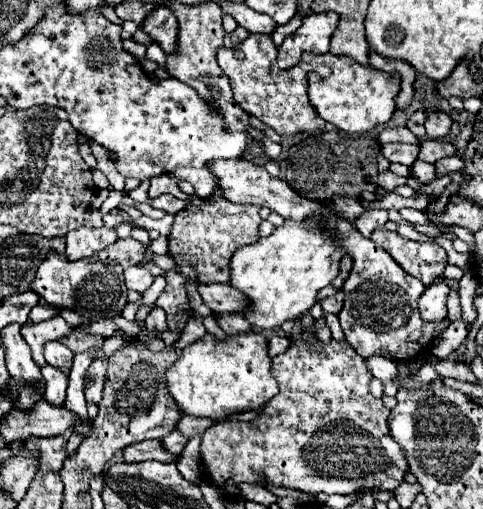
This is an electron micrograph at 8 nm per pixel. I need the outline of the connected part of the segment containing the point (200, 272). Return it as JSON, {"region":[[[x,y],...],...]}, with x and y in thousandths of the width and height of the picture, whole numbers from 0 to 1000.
{"region":[[[447,369],[431,389],[422,389],[418,405],[385,405],[360,424],[360,440],[348,464],[348,503],[364,515],[364,527],[348,530],[340,538],[344,546],[344,570],[323,589],[327,601],[344,609],[344,637],[352,648],[381,652],[381,640],[393,629],[393,585],[385,578],[385,558],[435,558],[435,554],[472,554],[472,519],[476,503],[509,479],[522,479],[534,472],[534,444],[542,436],[538,428],[538,405],[522,401],[480,401],[468,393],[464,373]]]}

